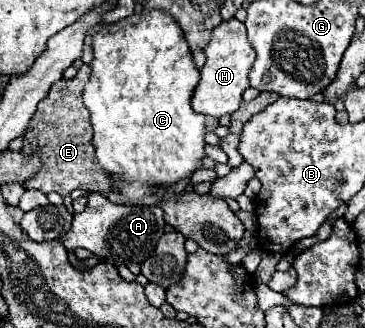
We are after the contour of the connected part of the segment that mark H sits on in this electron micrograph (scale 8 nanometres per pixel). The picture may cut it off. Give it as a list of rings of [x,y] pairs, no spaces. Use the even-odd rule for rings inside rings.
[[[238,19],[222,21],[212,31],[212,39],[204,49],[206,53],[206,65],[200,69],[200,83],[196,85],[194,97],[192,97],[192,109],[196,113],[212,115],[220,119],[222,115],[232,115],[242,101],[242,93],[250,87],[250,67],[254,65],[256,51],[252,49],[250,41],[246,39],[246,27]]]

